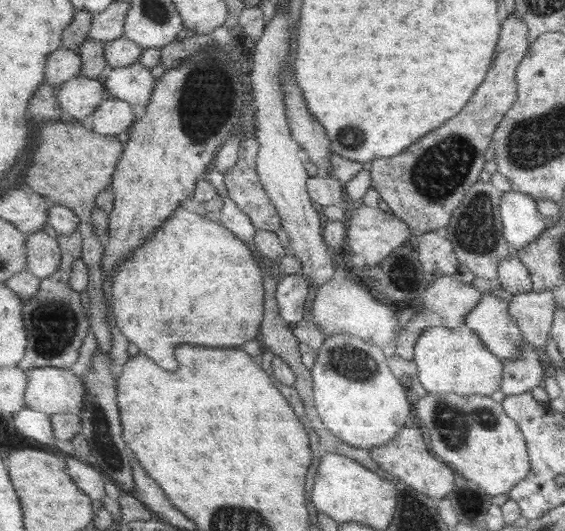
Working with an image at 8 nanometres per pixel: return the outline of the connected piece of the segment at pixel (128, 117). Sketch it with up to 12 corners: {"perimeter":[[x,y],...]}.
{"perimeter":[[106,99],[93,127],[125,138],[136,124],[132,104]]}

